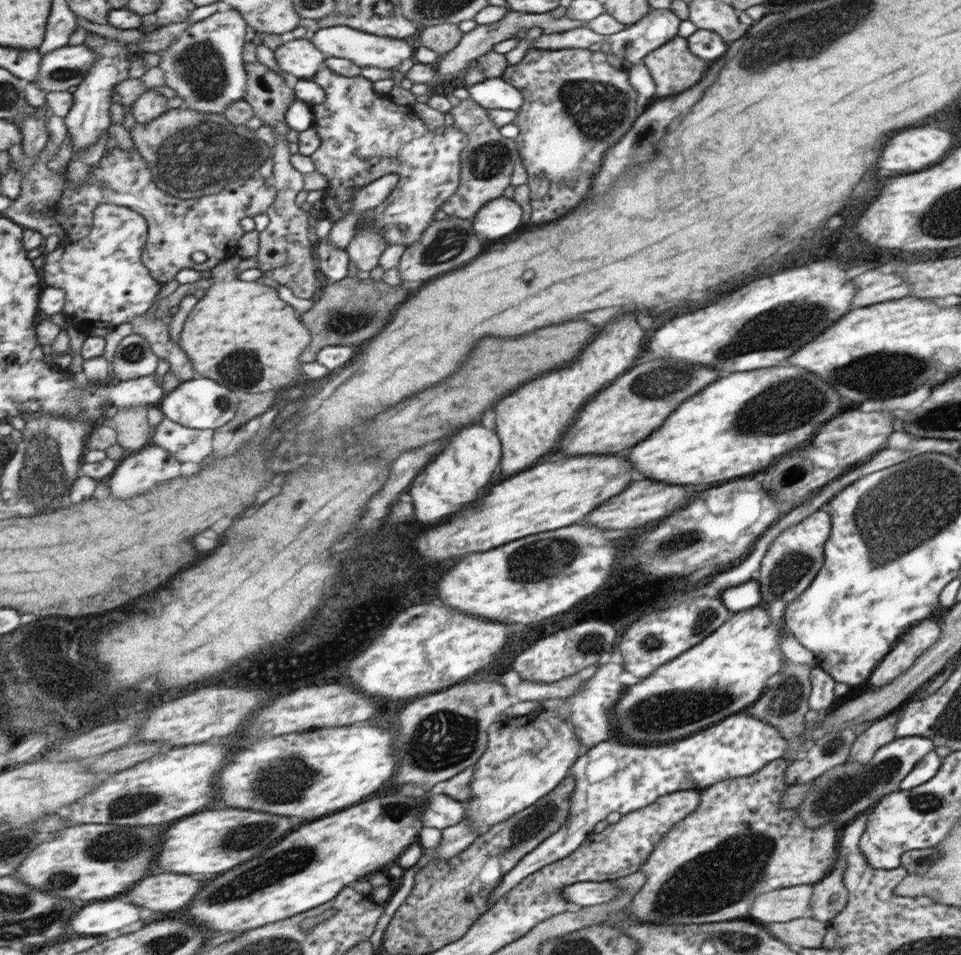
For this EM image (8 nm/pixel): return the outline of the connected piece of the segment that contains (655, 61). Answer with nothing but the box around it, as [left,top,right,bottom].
[642,35,705,97]

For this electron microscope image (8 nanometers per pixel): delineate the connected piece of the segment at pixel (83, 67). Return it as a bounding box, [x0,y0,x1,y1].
[35,46,98,92]

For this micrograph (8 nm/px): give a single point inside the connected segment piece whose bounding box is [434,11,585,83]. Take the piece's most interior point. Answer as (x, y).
(477, 42)

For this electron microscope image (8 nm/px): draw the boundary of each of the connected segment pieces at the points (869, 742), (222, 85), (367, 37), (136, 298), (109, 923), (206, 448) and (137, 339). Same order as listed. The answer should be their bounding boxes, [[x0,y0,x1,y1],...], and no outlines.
[[848,708,903,764],[158,9,249,115],[311,26,411,70],[41,203,163,330],[69,900,163,937],[152,418,213,465],[112,332,160,382]]

